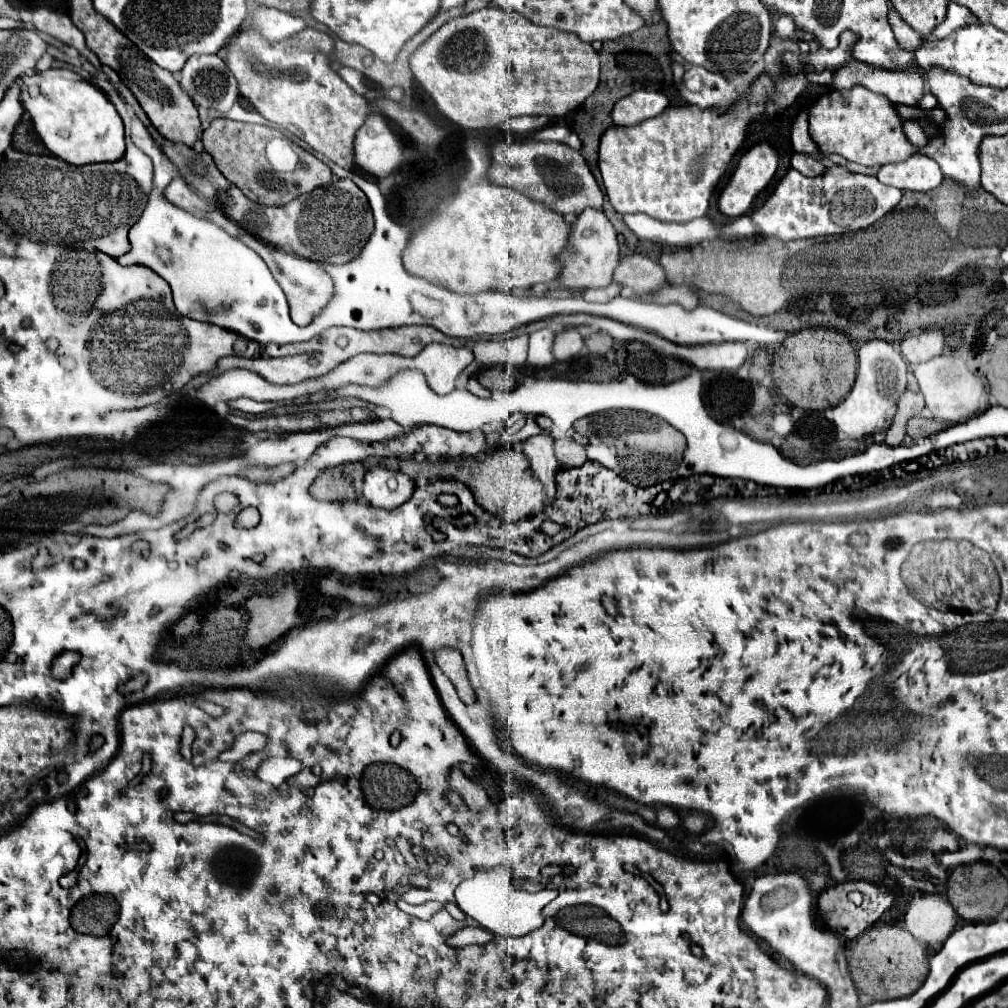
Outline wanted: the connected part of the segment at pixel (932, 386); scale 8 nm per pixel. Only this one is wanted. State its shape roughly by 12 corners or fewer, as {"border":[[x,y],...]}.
{"border":[[963,359],[913,367],[935,419],[965,423],[989,407]]}

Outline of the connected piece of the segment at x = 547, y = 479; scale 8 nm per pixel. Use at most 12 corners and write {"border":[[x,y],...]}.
{"border":[[535,435],[523,443],[533,475],[545,487],[545,505],[555,499],[553,439]]}

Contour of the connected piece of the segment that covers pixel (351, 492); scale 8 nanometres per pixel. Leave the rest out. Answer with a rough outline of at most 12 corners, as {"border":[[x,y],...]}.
{"border":[[331,469],[319,473],[309,493],[319,501],[357,501],[351,481]]}

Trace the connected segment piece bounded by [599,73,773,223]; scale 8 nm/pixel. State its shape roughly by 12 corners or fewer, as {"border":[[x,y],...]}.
{"border":[[763,73],[723,115],[667,107],[609,127],[613,209],[710,219],[711,193],[763,113]]}

